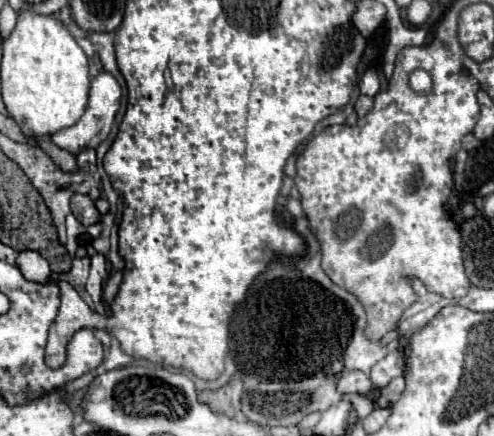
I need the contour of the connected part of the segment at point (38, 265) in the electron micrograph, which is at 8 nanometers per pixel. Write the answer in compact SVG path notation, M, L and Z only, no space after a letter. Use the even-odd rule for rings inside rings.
M24 250L18 254L18 268L20 272L24 274L26 280L32 280L32 282L46 282L50 278L50 266L48 262L38 254L38 252L32 252L32 250Z

